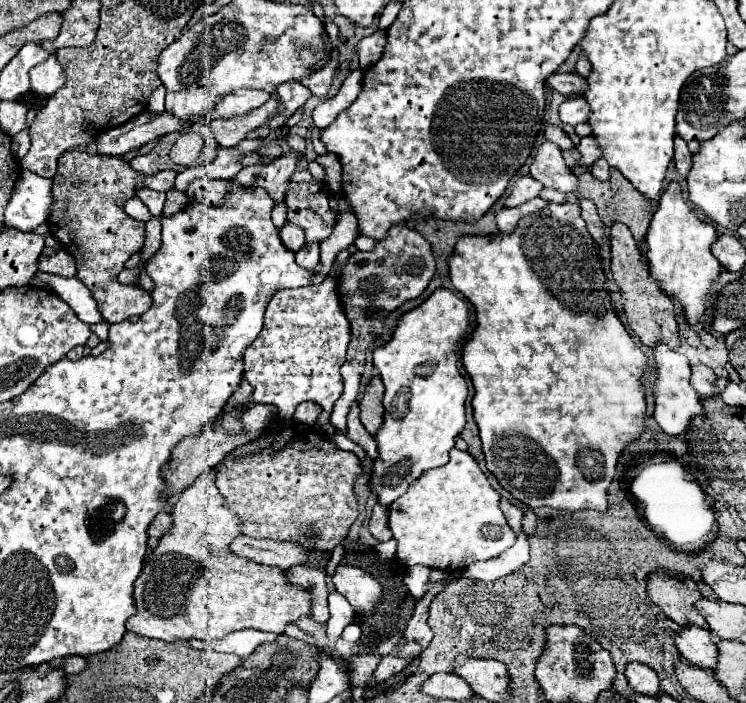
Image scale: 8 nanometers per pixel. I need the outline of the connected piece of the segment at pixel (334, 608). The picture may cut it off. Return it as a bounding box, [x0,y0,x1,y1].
[324,590,354,652]

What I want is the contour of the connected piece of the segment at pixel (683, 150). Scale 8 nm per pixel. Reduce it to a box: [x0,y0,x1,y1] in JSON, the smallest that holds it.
[674,136,692,176]

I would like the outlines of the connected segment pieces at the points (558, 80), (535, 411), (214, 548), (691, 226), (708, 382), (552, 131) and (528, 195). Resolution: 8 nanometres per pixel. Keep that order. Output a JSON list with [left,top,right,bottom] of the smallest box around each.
[[546,72,588,98],[450,202,648,510],[126,466,312,642],[646,182,722,348],[692,364,720,398],[544,126,574,150],[506,176,542,208]]

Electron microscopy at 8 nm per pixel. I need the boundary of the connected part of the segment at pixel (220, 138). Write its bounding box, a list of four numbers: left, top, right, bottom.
[210,96,278,148]

